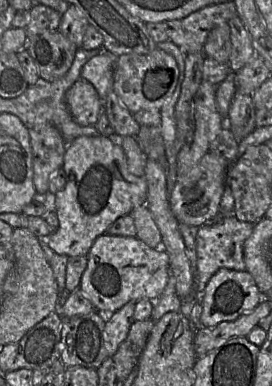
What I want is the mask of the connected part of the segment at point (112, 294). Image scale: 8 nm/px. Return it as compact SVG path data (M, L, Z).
M102 234L95 239L87 257L79 288L102 315L112 314L130 301L157 300L167 286L170 267L167 252L151 248L136 236Z

